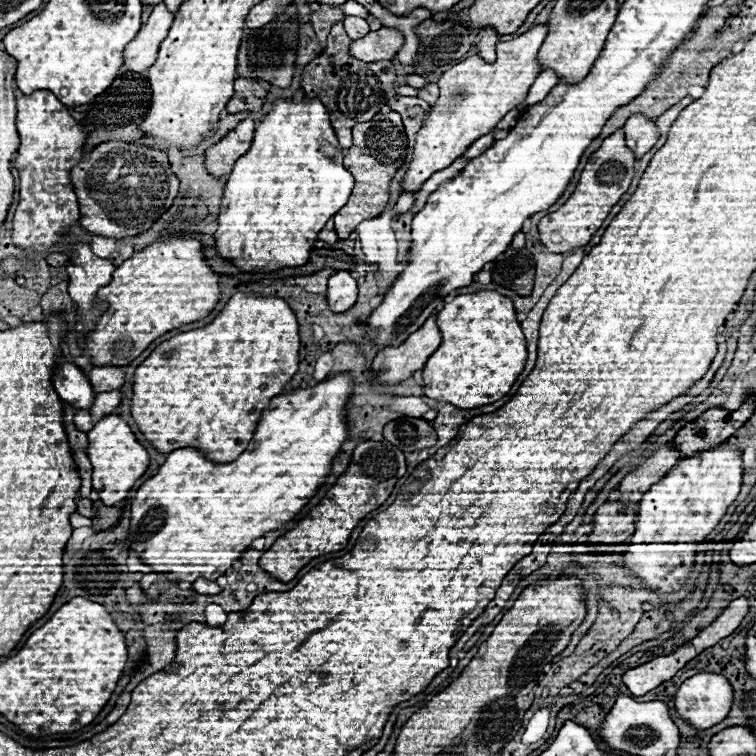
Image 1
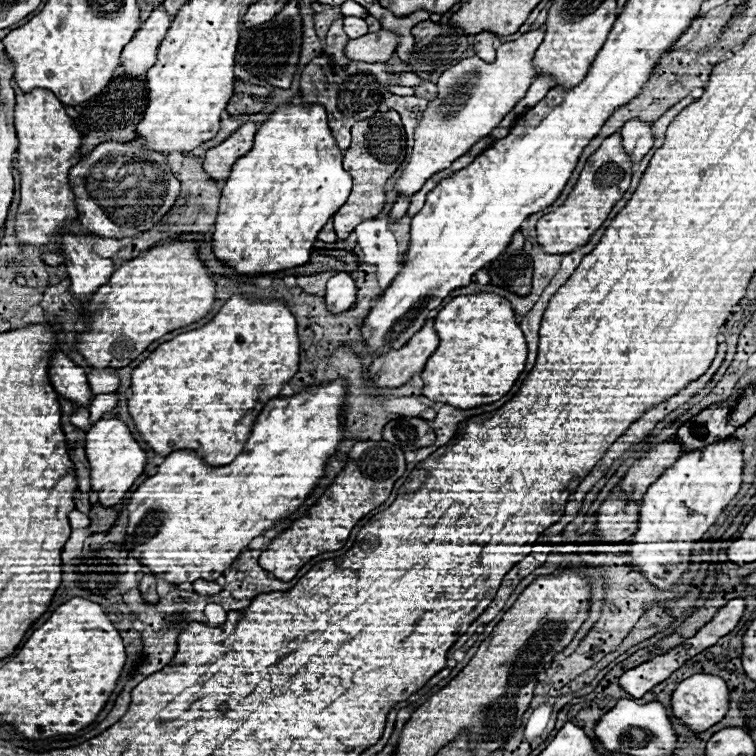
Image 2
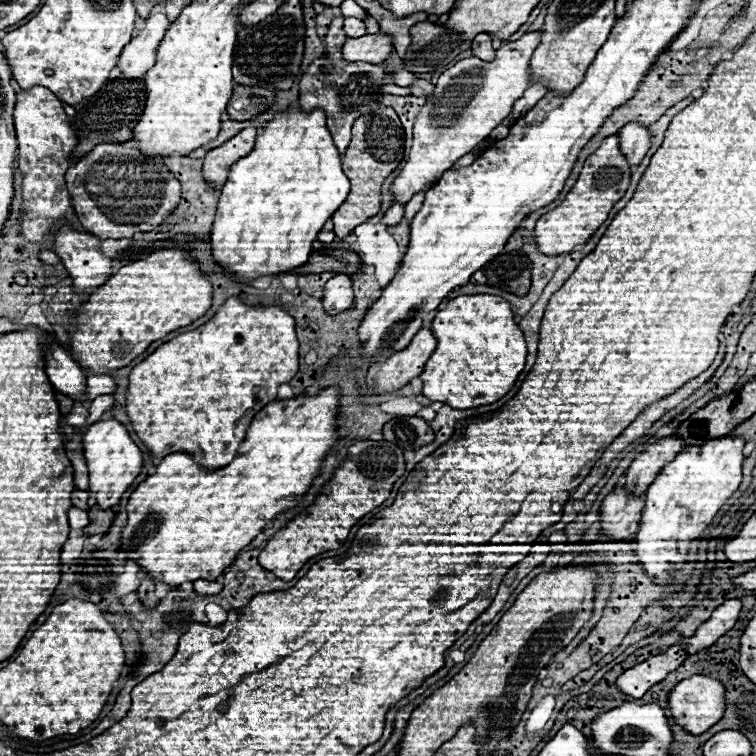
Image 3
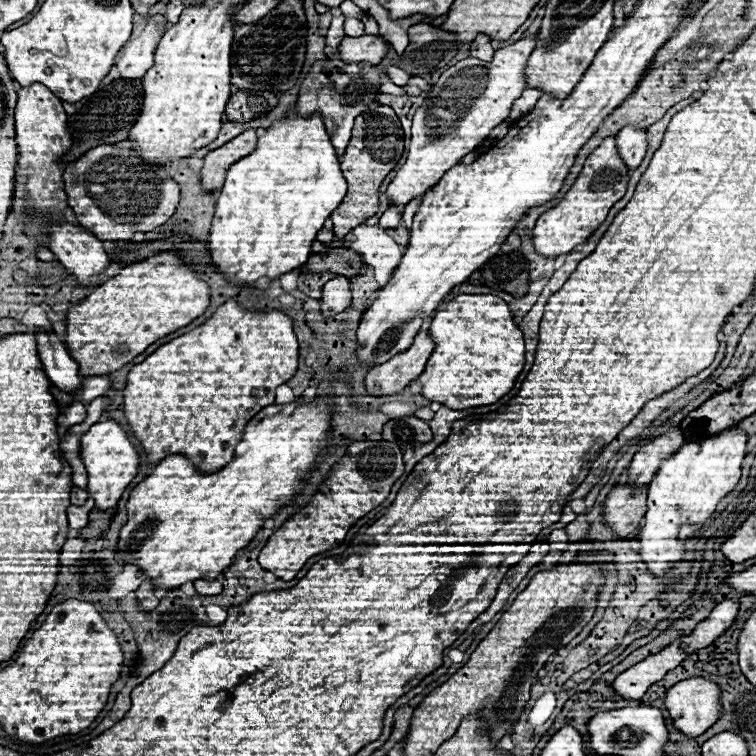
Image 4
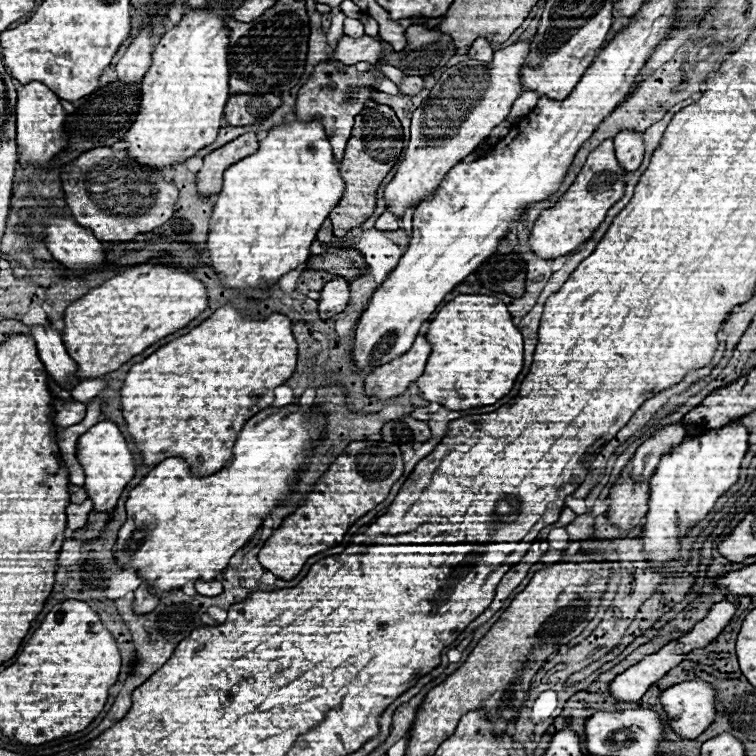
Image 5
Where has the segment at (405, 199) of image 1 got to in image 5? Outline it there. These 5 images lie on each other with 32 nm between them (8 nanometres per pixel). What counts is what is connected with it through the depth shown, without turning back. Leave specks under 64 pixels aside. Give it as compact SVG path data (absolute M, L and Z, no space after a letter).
M386 210L386 212L378 218L376 226L378 226L378 228L384 228L384 230L396 230L396 228L398 228L398 218L396 218L392 212Z

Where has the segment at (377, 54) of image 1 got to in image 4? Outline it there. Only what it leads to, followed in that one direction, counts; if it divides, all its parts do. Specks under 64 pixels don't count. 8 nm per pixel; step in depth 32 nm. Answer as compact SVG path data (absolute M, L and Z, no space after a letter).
M364 34L360 38L344 38L340 44L340 58L344 62L366 62L366 64L380 64L388 54L388 40L380 34L370 36Z

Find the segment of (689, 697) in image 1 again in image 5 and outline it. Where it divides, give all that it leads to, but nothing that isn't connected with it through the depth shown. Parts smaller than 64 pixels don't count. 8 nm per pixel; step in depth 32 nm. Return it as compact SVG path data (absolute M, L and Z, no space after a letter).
M686 680L668 688L660 702L668 714L670 728L682 738L700 736L716 718L716 690L704 680Z

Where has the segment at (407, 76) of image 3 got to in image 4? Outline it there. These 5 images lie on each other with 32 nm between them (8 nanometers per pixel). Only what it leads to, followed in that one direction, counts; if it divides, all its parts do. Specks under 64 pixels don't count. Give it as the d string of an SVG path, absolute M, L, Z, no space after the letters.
M386 66L384 70L386 70L386 74L390 76L390 80L392 80L394 84L398 84L398 86L406 86L408 80L412 78L412 74L408 74L408 72L404 72L404 70L396 68L396 66Z

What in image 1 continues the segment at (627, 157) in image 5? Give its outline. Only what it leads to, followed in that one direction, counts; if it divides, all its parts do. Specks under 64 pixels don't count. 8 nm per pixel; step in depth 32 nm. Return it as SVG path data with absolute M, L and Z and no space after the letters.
M642 114L630 116L628 122L624 124L624 134L628 136L628 146L632 150L636 150L636 156L644 156L644 152L648 152L656 140L660 138L660 132L656 128L656 120L650 120Z

